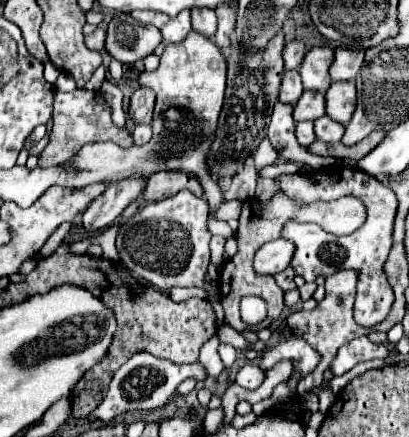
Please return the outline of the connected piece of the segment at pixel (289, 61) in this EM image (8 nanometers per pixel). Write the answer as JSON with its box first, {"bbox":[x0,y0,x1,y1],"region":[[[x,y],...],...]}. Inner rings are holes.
{"bbox":[286,41,306,69],"region":[[[292,41],[286,45],[286,69],[300,69],[302,59],[304,59],[306,47],[298,41]]]}

